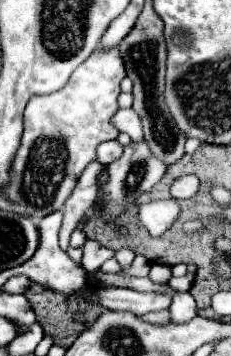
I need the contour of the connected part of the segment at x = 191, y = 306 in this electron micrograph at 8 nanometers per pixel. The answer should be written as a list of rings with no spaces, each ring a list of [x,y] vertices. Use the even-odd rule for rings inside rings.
[[[177,292],[173,296],[169,312],[171,312],[171,322],[179,322],[179,320],[187,322],[187,320],[195,318],[197,316],[197,306],[195,306],[193,296],[189,292]]]

